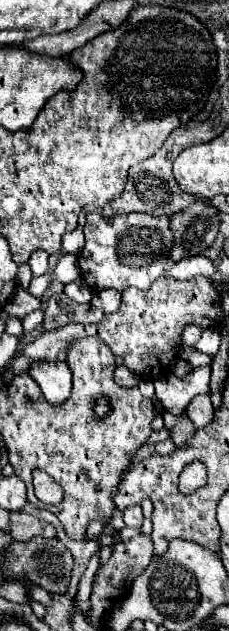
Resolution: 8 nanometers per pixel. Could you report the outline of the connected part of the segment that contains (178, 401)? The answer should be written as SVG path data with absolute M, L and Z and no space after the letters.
M209 366L193 368L185 378L177 378L175 374L159 376L159 380L155 380L157 402L171 414L179 416L195 396L209 394L209 378Z

